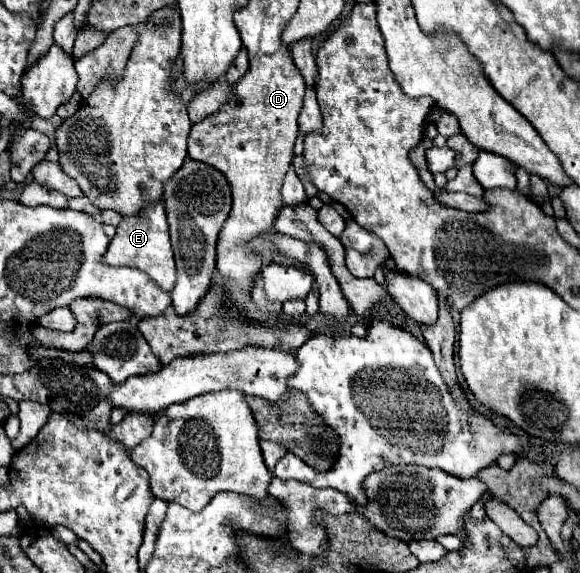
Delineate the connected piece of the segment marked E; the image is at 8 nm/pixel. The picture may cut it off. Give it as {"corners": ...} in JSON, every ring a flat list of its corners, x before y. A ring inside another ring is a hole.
{"corners":[[156,203,154,207,146,207,142,215,136,217,124,217,118,225,118,231,104,255,106,265,118,265,118,267,136,267,146,271,162,291,172,291,174,279,176,279,176,267,174,267,174,255,172,245,168,239,168,223,166,223,166,211,164,203]]}

